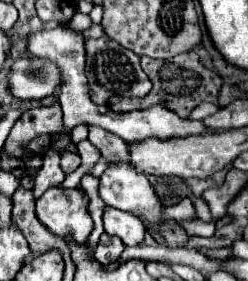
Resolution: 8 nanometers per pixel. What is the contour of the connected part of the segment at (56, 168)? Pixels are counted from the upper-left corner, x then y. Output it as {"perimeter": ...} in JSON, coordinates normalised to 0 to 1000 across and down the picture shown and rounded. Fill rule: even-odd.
{"perimeter":[[[198,523],[173,555],[173,591],[141,630],[141,655],[129,673],[141,712],[210,658],[250,651],[266,619],[242,594],[242,548],[214,527]]]}

